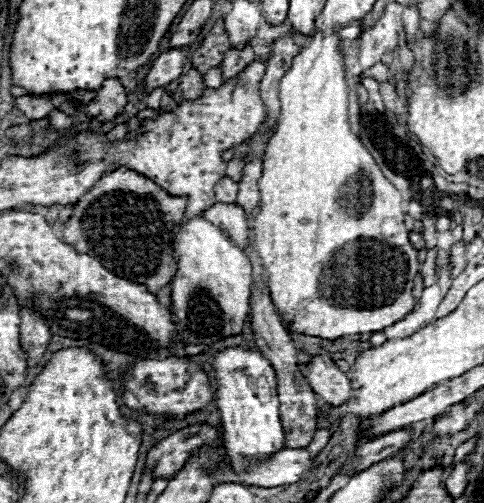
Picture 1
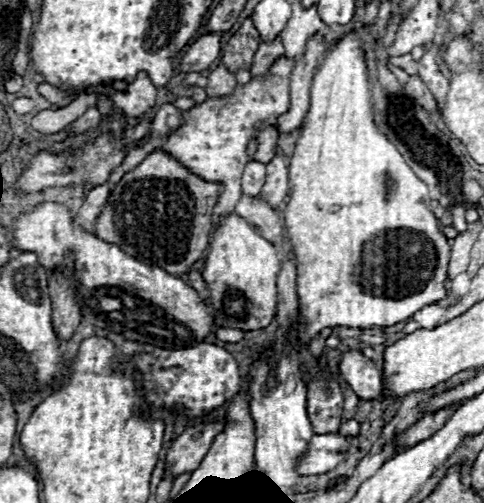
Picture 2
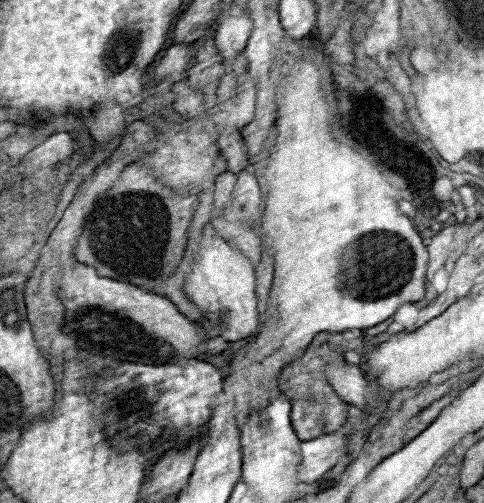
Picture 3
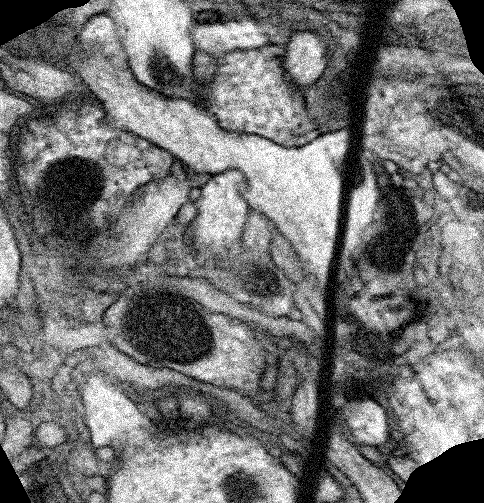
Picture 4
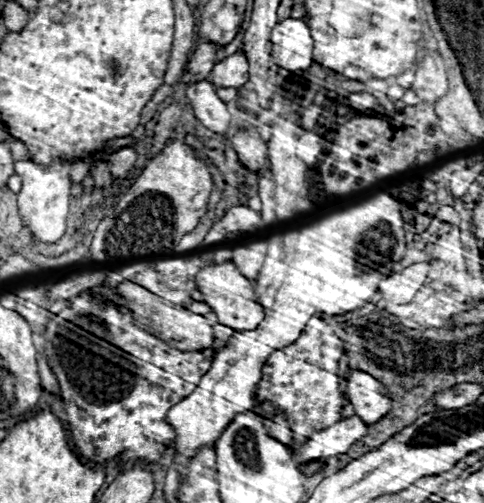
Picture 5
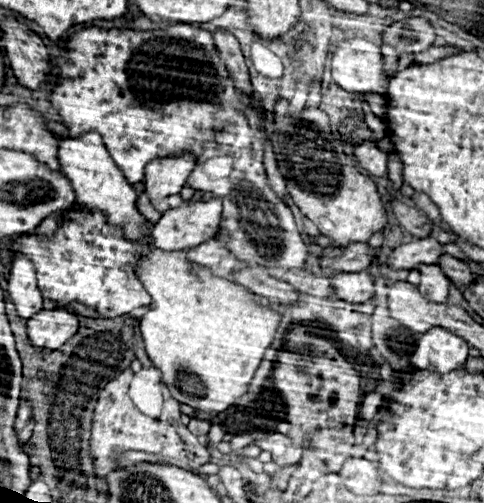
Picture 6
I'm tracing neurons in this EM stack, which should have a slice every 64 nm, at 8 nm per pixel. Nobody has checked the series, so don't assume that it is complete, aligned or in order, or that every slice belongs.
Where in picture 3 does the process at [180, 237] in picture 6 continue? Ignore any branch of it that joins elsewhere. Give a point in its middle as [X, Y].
[223, 285]

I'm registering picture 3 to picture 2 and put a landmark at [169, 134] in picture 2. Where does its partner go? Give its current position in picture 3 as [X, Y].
[138, 150]

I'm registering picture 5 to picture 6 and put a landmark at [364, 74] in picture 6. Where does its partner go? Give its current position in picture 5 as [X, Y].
[47, 204]

